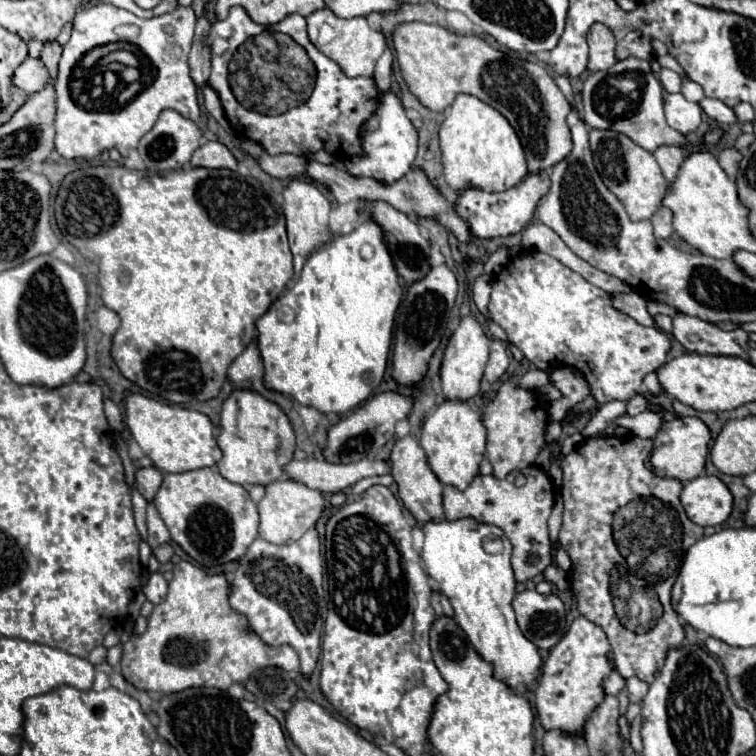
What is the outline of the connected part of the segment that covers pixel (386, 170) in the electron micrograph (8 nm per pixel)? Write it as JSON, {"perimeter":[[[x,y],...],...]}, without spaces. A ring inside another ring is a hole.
{"perimeter":[[[387,92],[379,100],[379,108],[375,114],[365,122],[361,134],[361,148],[363,152],[359,156],[351,156],[345,162],[345,168],[351,176],[369,176],[375,178],[383,184],[393,184],[401,176],[405,176],[415,160],[417,154],[417,130],[405,116],[405,110],[401,106],[401,100],[393,94]]]}

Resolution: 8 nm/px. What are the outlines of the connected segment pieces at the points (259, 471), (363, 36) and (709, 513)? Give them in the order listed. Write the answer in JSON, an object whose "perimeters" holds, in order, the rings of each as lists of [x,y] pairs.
{"perimeters":[[[[233,390],[221,408],[221,432],[217,444],[223,452],[223,458],[217,462],[217,468],[223,478],[241,486],[269,484],[283,478],[283,466],[293,460],[295,434],[285,412],[275,404],[263,398],[255,390]]],[[[329,8],[317,10],[307,16],[307,28],[309,28],[309,38],[317,46],[319,52],[323,52],[327,58],[339,64],[339,68],[347,76],[373,76],[375,62],[379,56],[385,52],[387,42],[381,32],[375,32],[369,28],[365,18],[337,18]]],[[[703,474],[683,484],[681,504],[697,526],[717,526],[729,518],[733,496],[717,476]]]]}

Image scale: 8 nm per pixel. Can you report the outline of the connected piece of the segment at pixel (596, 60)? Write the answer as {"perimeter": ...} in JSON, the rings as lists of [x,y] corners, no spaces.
{"perimeter":[[[593,24],[589,30],[589,36],[587,36],[587,42],[589,42],[589,64],[587,64],[587,68],[591,72],[611,68],[617,62],[615,38],[607,26]]]}

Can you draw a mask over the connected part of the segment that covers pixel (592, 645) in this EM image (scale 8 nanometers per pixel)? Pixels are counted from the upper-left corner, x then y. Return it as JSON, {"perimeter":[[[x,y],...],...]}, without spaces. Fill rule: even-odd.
{"perimeter":[[[583,616],[573,620],[563,640],[557,644],[557,648],[551,648],[547,660],[543,662],[541,682],[535,690],[535,708],[545,730],[583,734],[583,724],[589,712],[605,698],[601,682],[613,670],[613,662],[607,656],[609,652],[609,640],[599,626]]]}

